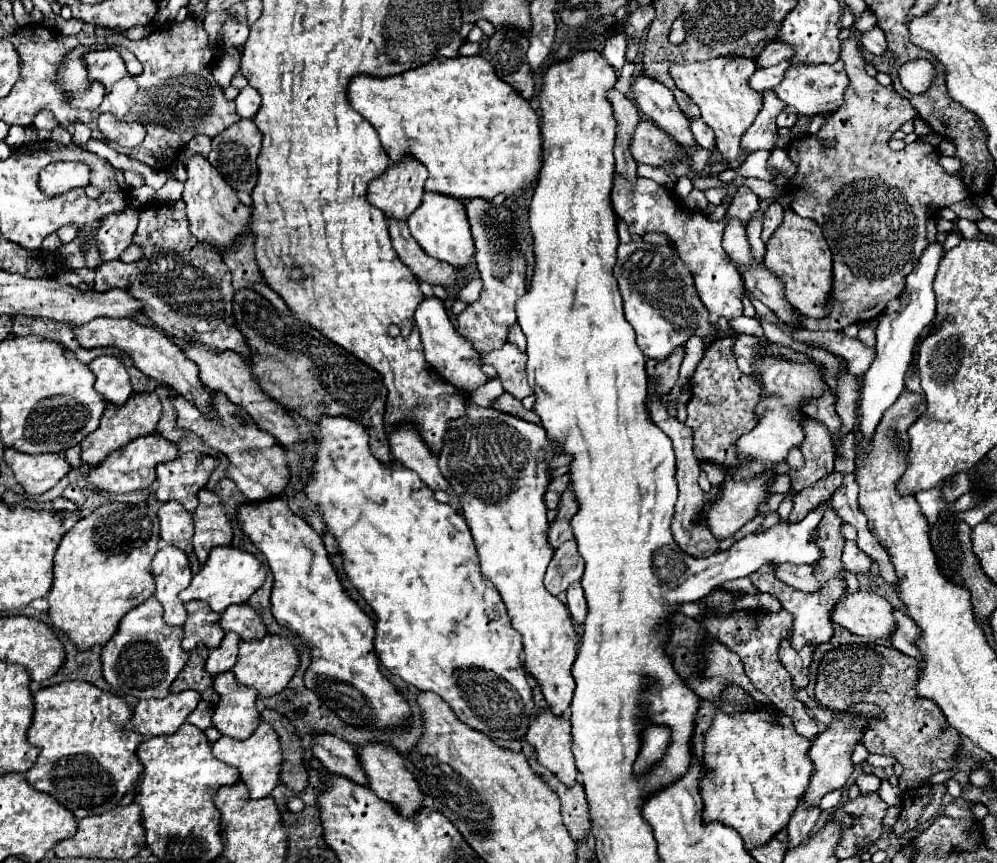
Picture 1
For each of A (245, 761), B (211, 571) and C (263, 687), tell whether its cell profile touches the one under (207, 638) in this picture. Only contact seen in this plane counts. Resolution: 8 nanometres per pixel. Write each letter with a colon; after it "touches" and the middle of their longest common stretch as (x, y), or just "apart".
A: apart
B: touches (206, 603)
C: apart

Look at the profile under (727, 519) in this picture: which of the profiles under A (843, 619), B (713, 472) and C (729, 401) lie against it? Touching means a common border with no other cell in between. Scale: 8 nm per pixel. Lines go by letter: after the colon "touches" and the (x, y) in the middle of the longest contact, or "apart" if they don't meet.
A: apart
B: touches (724, 478)
C: touches (754, 424)

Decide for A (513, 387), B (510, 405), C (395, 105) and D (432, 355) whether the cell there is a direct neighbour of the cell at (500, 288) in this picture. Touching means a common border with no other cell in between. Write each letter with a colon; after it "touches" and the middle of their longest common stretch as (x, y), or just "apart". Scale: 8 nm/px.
A: touches (493, 349)
B: apart
C: touches (477, 197)
D: touches (466, 339)

